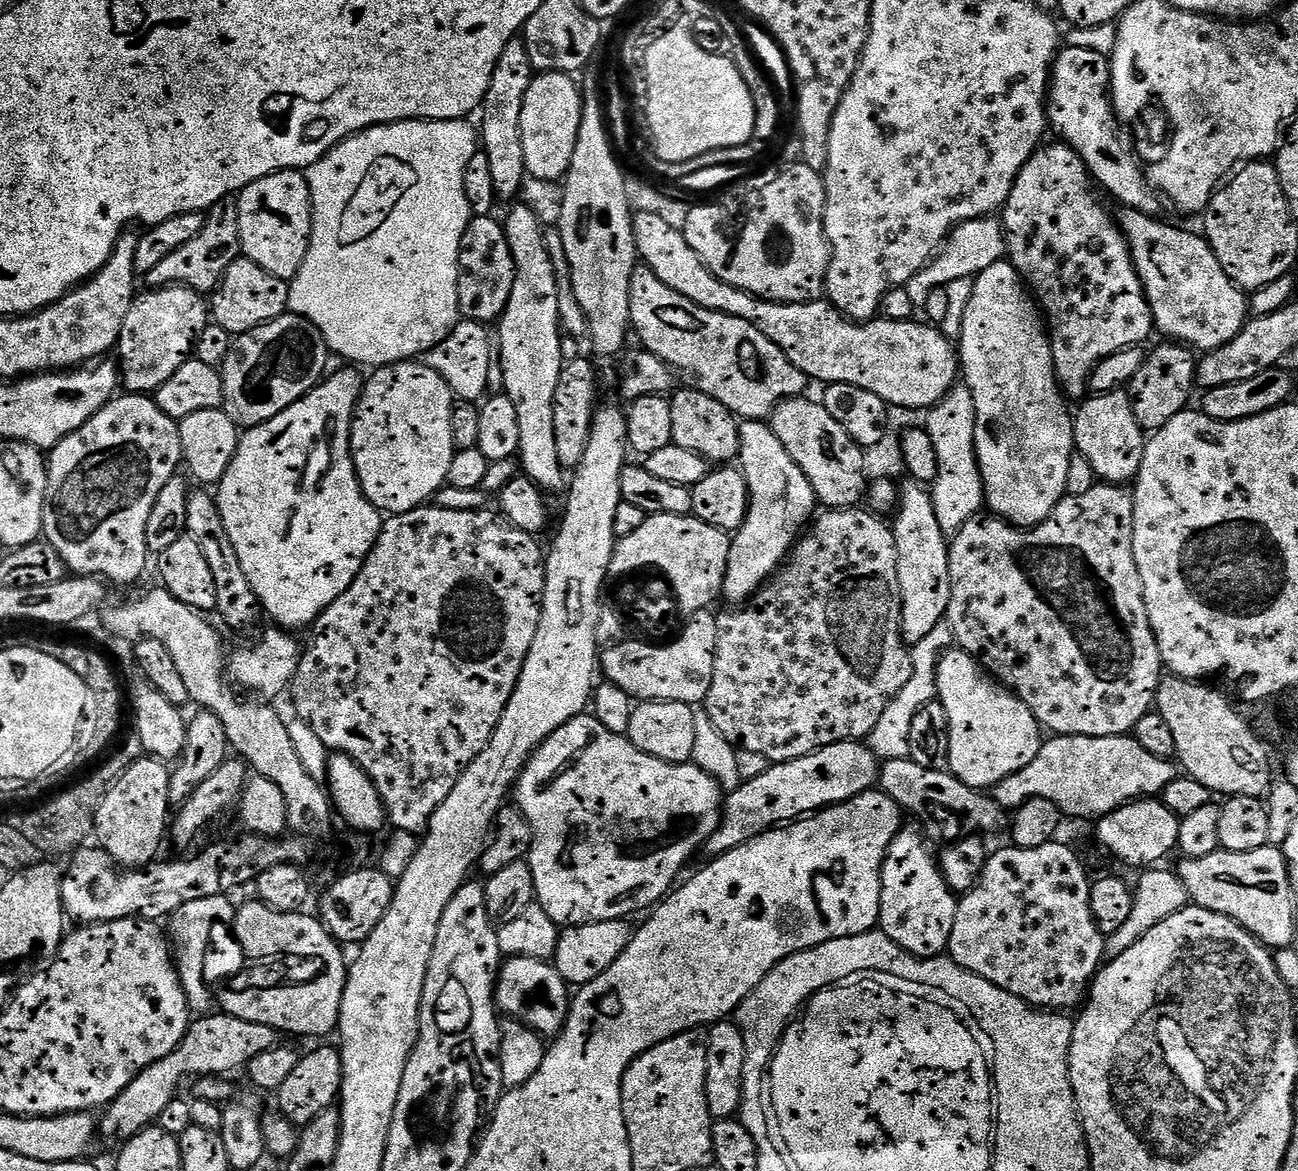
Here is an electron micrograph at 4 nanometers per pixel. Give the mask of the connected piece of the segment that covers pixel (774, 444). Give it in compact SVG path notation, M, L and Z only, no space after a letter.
M746 420L740 424L738 464L748 484L748 513L744 525L731 537L732 549L726 566L722 596L732 606L751 600L764 581L776 575L818 508L810 478L806 478L798 462L786 454L786 446L778 442L765 421Z

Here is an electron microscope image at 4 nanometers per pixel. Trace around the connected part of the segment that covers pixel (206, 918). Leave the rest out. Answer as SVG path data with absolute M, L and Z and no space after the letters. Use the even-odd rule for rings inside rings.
M222 894L184 903L168 920L168 937L176 972L182 982L183 992L187 996L188 1007L196 1014L207 1013L211 1009L209 1006L214 1002L213 991L204 978L204 956L210 930L220 922L231 925L236 919L237 905L232 904L230 899L232 898L229 895Z

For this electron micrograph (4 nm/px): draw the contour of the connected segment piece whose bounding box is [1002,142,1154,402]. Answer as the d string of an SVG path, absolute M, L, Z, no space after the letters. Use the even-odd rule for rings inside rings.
M1055 143L1050 145L1049 148L1044 148L1045 146L1037 147L1031 158L1022 166L1022 170L1016 176L1014 186L1008 195L1008 201L1005 202L1002 209L1002 227L1007 259L1016 267L1018 274L1022 277L1024 283L1028 285L1046 321L1048 338L1052 342L1052 361L1056 371L1056 383L1059 384L1060 390L1065 397L1071 398L1073 401L1076 399L1076 402L1080 402L1085 399L1088 392L1088 376L1094 370L1096 363L1123 348L1135 348L1143 345L1145 343L1143 340L1148 335L1153 335L1154 325L1152 311L1148 305L1144 287L1138 278L1132 255L1128 249L1128 239L1124 237L1124 232L1120 228L1117 217L1115 215L1111 216L1108 213L1107 206L1100 201L1101 193L1094 187L1094 181L1089 176L1088 167L1082 162L1082 158L1078 158L1078 154L1069 144Z

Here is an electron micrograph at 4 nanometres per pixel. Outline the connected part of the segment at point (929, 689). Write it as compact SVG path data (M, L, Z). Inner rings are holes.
M947 623L934 626L922 642L911 645L912 673L910 682L898 690L898 694L888 703L886 710L882 710L882 718L878 718L878 726L866 738L866 743L872 749L876 759L883 762L885 760L907 760L910 757L910 726L914 722L914 717L918 715L918 710L922 706L929 704L931 700L937 699L936 694L936 671L941 656L953 647L952 630Z

